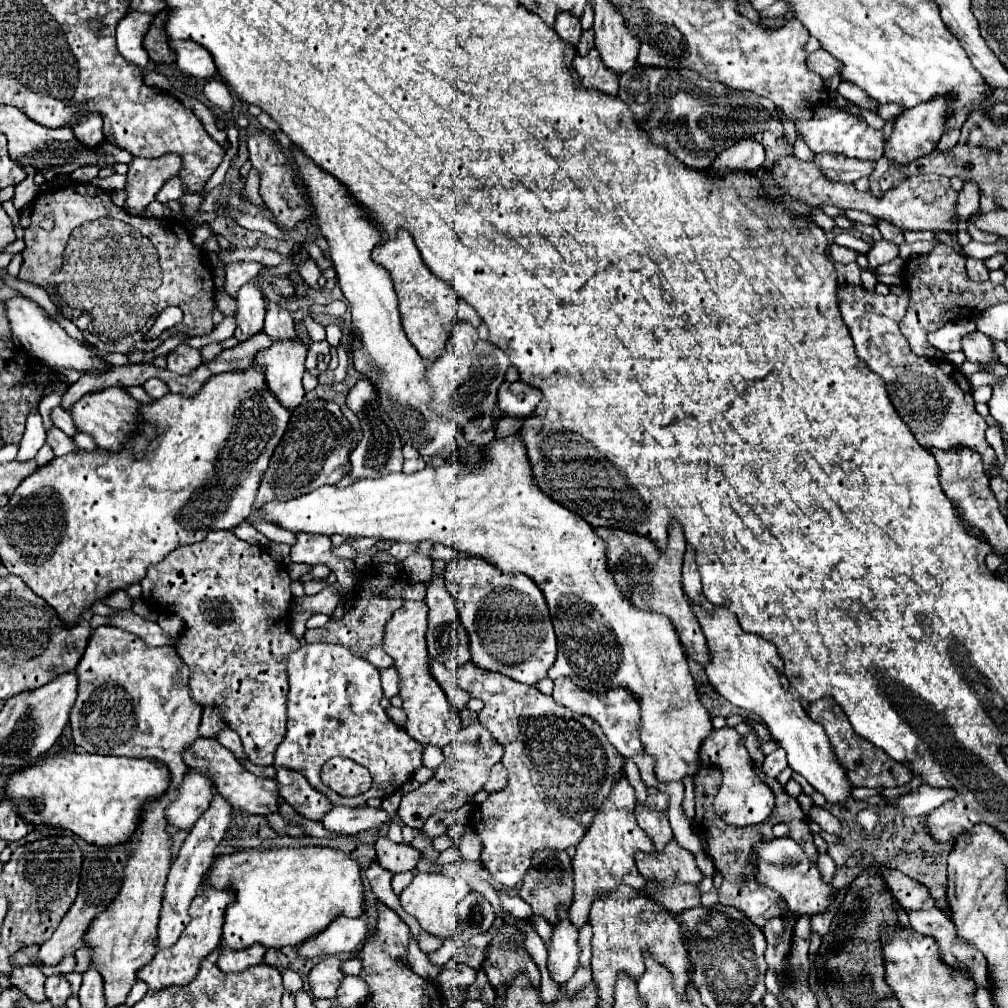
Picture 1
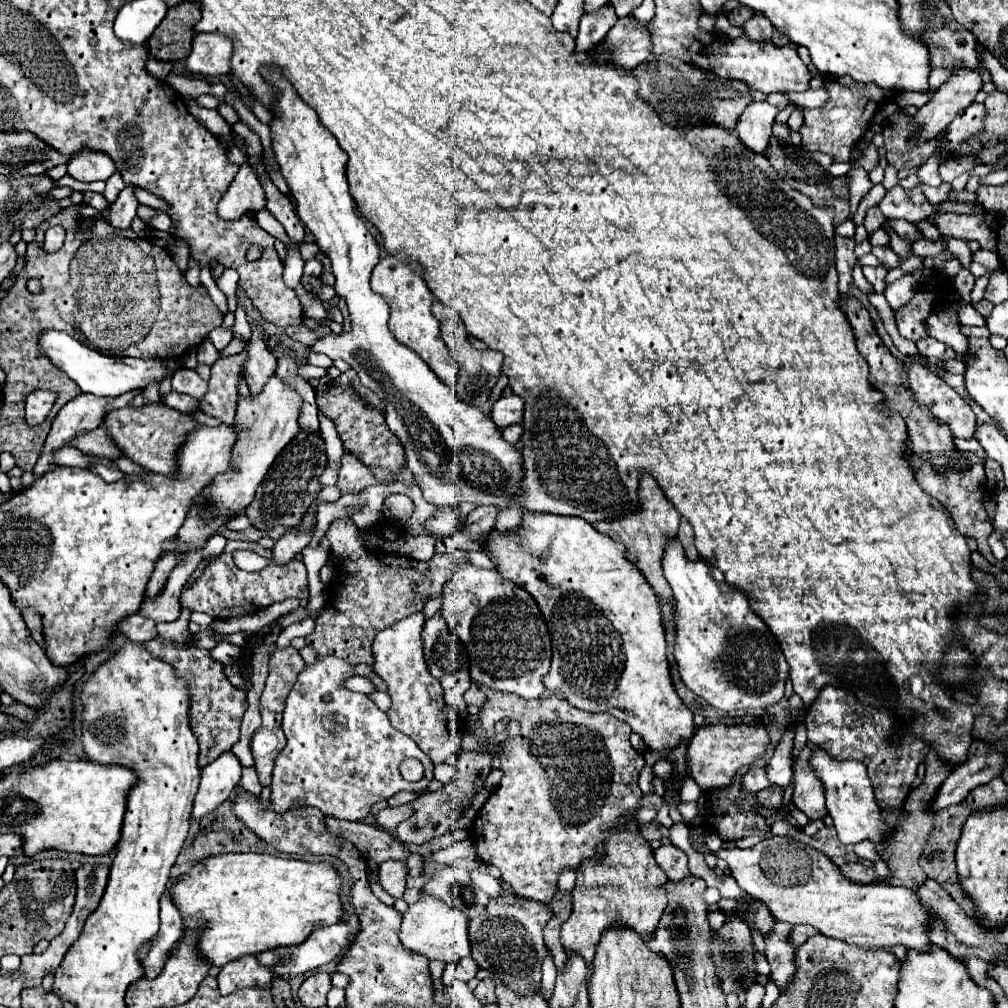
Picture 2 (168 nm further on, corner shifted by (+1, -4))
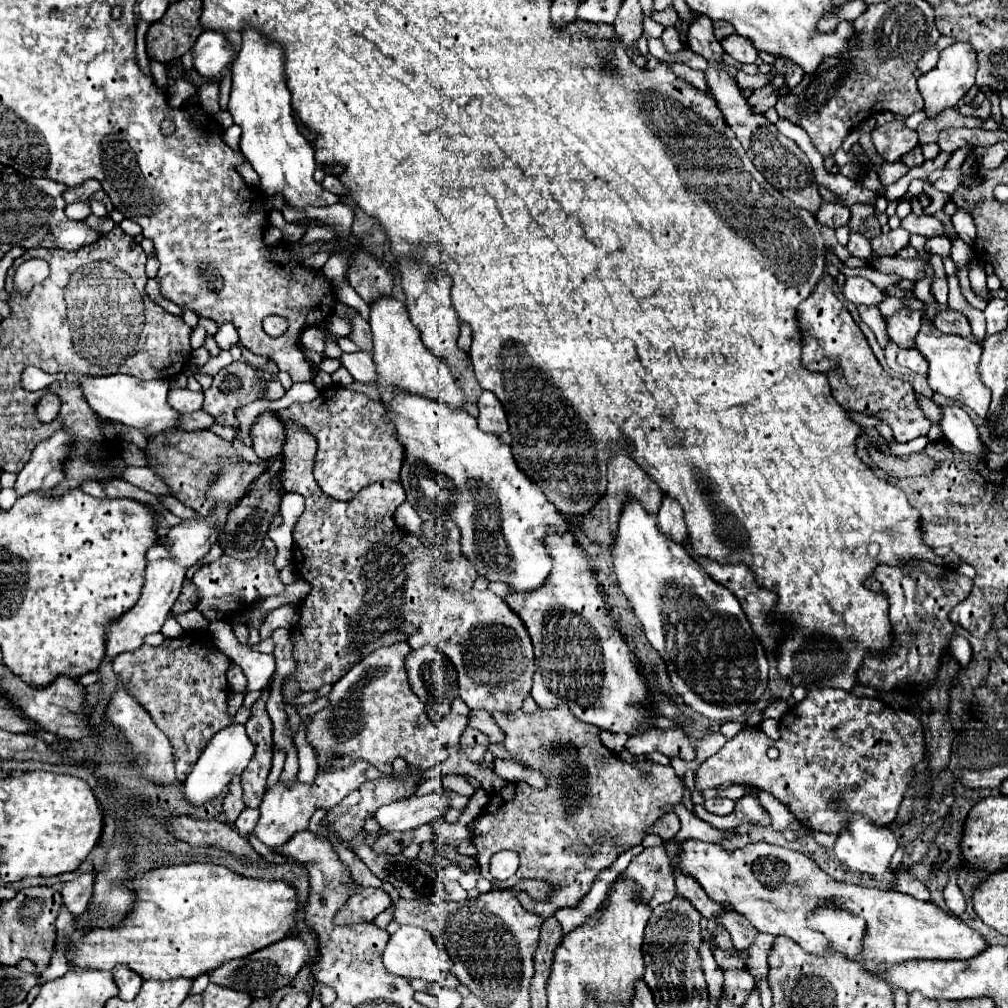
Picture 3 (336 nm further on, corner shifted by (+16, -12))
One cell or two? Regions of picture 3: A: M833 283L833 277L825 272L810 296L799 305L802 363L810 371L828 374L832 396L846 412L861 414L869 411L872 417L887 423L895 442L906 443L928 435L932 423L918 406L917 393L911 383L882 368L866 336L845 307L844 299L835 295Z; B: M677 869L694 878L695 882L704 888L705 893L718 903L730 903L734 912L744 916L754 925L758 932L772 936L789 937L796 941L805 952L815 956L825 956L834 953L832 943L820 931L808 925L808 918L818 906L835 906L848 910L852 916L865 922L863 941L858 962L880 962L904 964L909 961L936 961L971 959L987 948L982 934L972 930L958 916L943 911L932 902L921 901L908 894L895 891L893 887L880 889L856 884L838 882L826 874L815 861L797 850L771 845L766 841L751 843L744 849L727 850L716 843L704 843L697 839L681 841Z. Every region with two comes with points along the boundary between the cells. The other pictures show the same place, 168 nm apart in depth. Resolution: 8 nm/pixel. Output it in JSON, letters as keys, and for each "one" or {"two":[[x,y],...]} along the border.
{"A":"one","B":"one"}

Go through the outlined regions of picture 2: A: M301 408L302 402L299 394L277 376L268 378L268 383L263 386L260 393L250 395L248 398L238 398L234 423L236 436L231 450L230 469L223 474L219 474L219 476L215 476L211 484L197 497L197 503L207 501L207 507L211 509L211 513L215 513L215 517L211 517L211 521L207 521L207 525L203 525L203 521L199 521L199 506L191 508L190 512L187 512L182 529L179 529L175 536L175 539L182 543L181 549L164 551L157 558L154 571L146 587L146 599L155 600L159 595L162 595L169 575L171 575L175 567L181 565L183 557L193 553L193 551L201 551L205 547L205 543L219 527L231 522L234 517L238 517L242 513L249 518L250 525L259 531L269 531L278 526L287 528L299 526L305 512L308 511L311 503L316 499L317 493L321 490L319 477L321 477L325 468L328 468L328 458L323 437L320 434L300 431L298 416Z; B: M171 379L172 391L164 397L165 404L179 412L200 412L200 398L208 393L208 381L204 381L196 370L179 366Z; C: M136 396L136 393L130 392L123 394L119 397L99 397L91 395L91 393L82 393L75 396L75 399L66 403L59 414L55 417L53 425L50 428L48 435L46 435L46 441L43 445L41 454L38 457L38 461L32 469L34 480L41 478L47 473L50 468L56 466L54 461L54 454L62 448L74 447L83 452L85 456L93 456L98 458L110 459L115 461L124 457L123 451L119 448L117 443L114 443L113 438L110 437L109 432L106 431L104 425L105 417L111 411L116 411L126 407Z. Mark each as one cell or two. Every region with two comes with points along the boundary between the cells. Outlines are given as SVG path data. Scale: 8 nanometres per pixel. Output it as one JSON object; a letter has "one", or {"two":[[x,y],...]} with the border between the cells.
{"A":{"two":[[300,431],[270,464],[262,477],[262,481],[256,487],[254,497],[243,512]]},"B":{"two":[[172,391],[175,390],[199,400]]},"C":{"two":[[101,425],[82,433],[72,445]]}}

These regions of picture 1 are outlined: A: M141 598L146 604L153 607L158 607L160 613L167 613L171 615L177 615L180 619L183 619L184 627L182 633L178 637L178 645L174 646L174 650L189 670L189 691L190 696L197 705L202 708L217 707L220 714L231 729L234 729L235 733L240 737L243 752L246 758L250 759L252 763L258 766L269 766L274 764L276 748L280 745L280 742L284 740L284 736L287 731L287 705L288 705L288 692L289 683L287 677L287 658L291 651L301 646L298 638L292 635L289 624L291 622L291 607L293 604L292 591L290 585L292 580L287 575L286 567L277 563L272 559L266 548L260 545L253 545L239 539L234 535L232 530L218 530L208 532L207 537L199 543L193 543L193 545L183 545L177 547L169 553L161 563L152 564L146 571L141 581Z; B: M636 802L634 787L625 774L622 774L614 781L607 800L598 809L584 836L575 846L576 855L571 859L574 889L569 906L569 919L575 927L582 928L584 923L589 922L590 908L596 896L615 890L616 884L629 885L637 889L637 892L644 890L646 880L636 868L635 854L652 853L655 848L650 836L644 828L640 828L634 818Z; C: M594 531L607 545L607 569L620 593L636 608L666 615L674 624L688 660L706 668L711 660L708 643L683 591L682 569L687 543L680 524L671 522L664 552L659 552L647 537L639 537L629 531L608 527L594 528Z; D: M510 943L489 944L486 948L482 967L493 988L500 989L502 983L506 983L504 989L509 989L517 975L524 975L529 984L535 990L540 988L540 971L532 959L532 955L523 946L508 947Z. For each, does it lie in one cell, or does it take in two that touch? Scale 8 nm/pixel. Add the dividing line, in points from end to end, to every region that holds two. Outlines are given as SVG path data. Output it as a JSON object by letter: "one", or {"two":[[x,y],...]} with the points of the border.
{"A":"one","B":"one","C":"one","D":"one"}

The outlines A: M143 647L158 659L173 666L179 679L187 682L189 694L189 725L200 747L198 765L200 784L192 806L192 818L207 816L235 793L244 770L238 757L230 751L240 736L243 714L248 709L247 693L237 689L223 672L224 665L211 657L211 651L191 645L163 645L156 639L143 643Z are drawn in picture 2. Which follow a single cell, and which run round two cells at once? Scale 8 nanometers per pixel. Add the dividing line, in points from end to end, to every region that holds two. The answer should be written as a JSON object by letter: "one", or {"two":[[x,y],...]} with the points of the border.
{"A":{"two":[[229,750],[221,752],[213,760],[200,768]]}}

